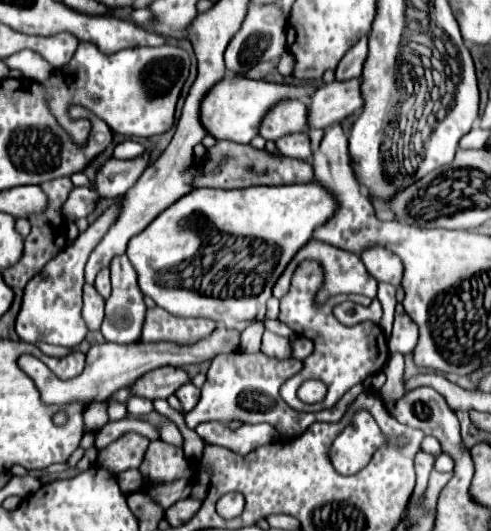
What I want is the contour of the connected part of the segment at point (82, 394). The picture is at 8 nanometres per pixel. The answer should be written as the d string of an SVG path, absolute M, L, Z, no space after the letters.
M217 327L209 337L193 343L193 345L179 345L179 343L169 343L169 341L157 341L157 343L131 343L131 345L115 345L115 343L103 343L103 345L93 345L87 353L87 365L85 371L69 381L59 381L37 357L33 355L21 355L19 357L19 367L33 377L33 381L37 383L37 389L41 391L41 399L45 403L71 403L71 401L107 401L113 391L135 383L139 377L143 377L145 373L157 369L157 367L165 367L165 365L173 365L173 367L181 367L181 365L191 365L191 363L203 363L203 361L211 361L213 357L221 355L221 353L233 353L239 349L239 331L227 329L227 327Z

